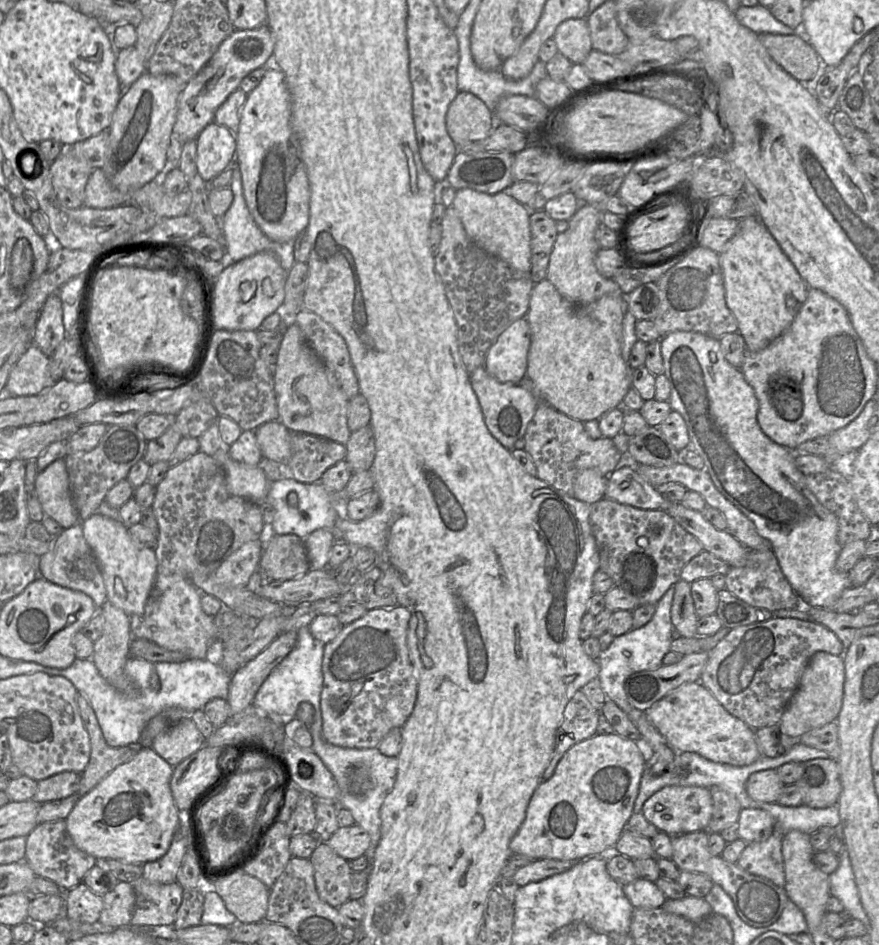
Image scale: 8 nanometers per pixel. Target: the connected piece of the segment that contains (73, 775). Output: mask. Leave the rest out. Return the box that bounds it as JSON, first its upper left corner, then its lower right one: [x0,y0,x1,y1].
[33,771,81,803]

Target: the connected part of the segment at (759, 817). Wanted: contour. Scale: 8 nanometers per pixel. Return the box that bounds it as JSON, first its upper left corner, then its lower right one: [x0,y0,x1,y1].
[737,808,774,844]

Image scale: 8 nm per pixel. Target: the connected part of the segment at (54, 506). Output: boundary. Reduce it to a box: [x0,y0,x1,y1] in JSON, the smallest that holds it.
[35,458,80,529]

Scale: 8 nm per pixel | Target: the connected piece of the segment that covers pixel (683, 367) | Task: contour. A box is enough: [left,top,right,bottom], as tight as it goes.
[660,331,851,609]

